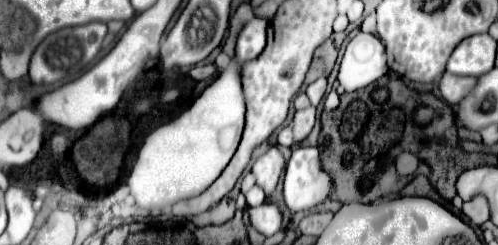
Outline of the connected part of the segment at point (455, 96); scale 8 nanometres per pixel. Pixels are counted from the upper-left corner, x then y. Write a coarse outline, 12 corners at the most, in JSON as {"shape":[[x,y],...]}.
{"shape":[[445,73],[439,93],[449,105],[457,105],[473,87],[475,77]]}

